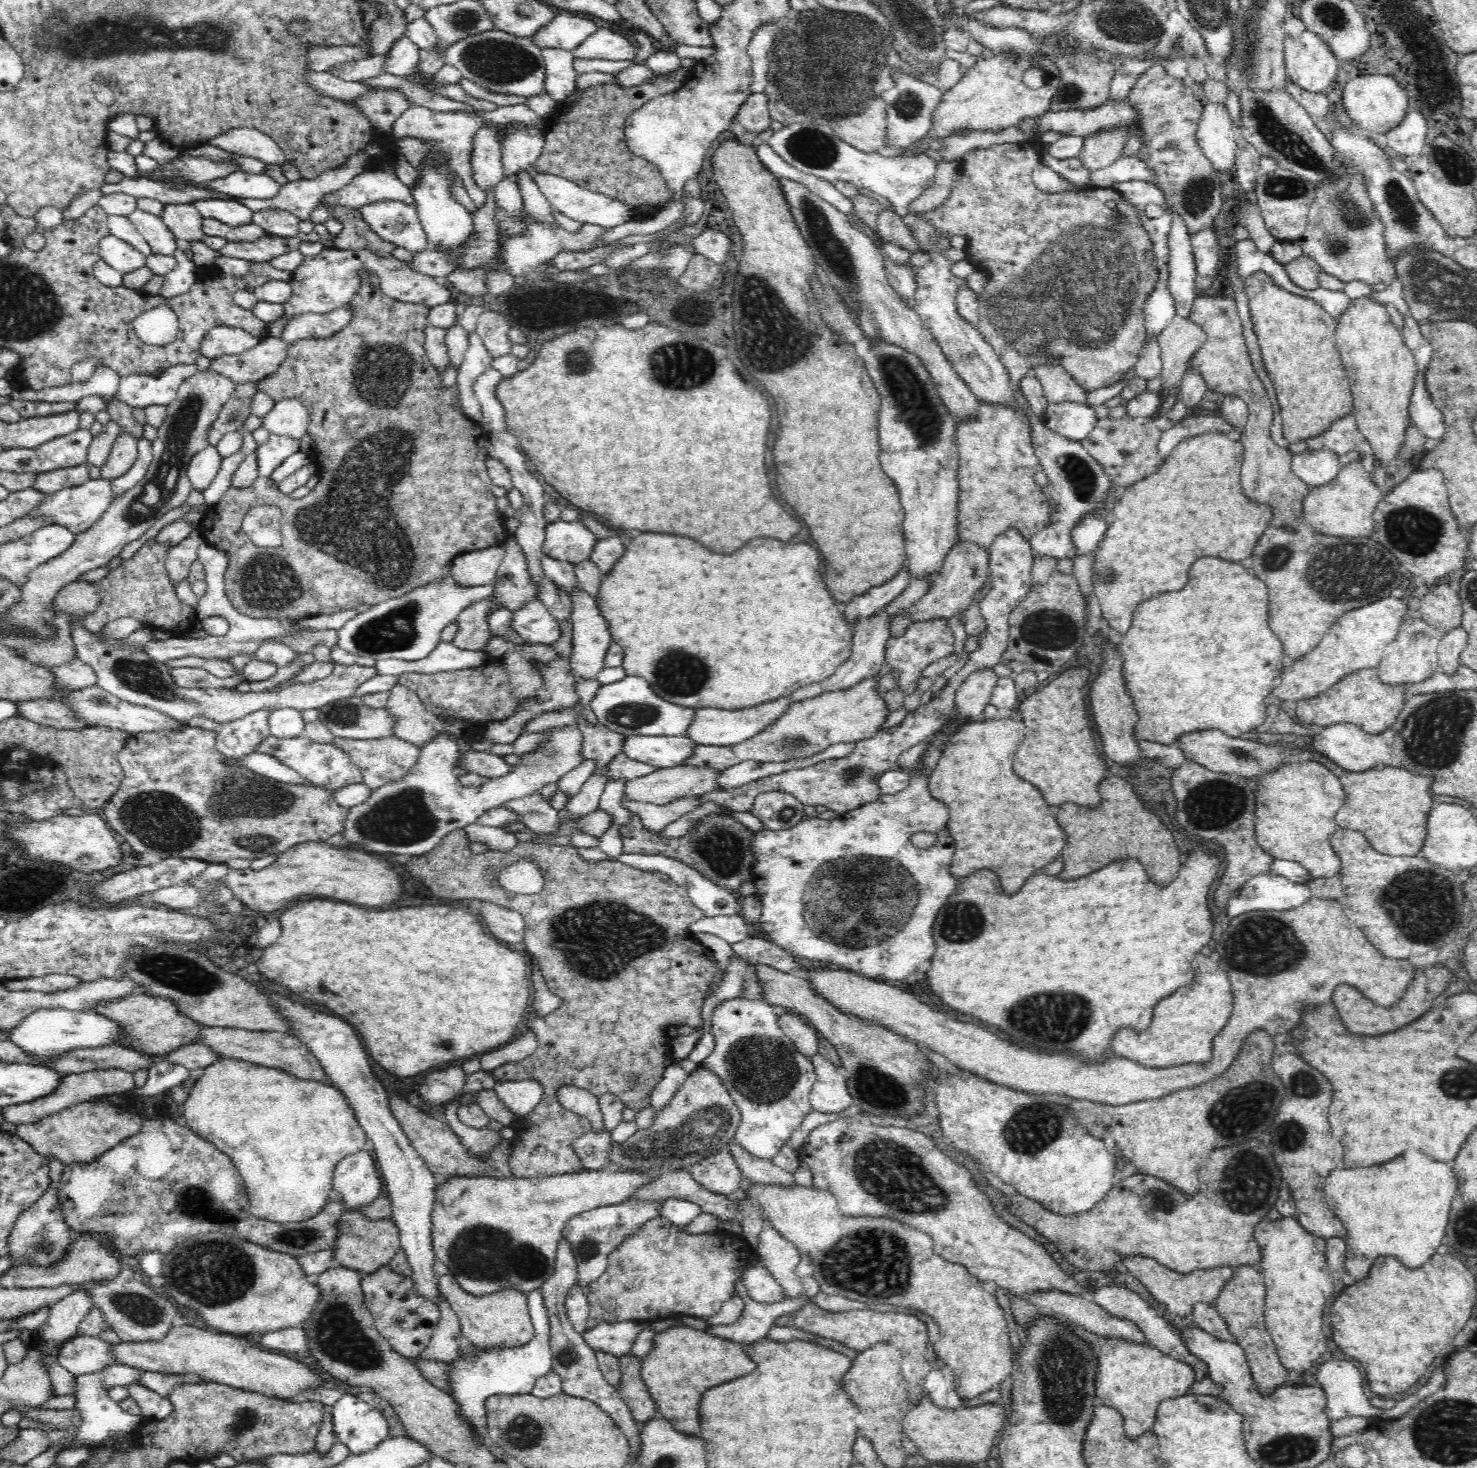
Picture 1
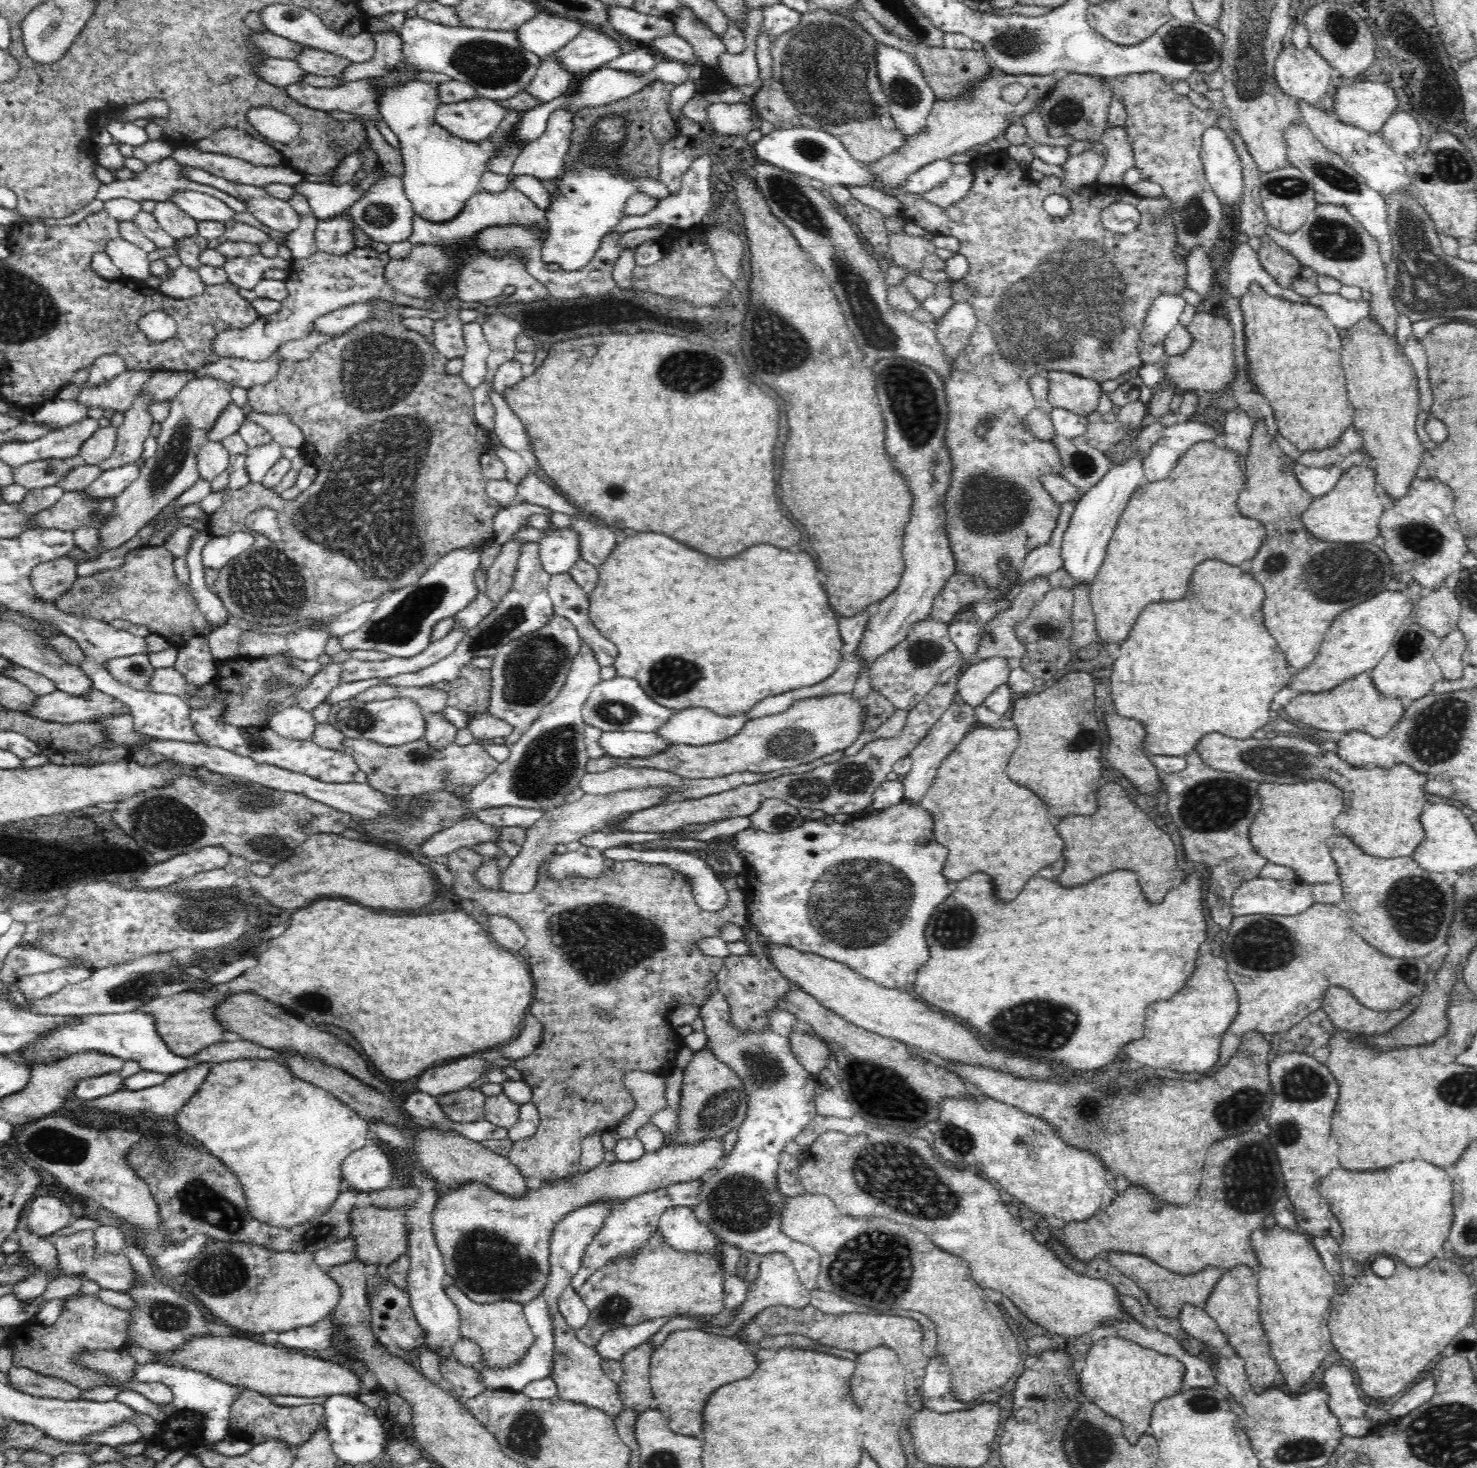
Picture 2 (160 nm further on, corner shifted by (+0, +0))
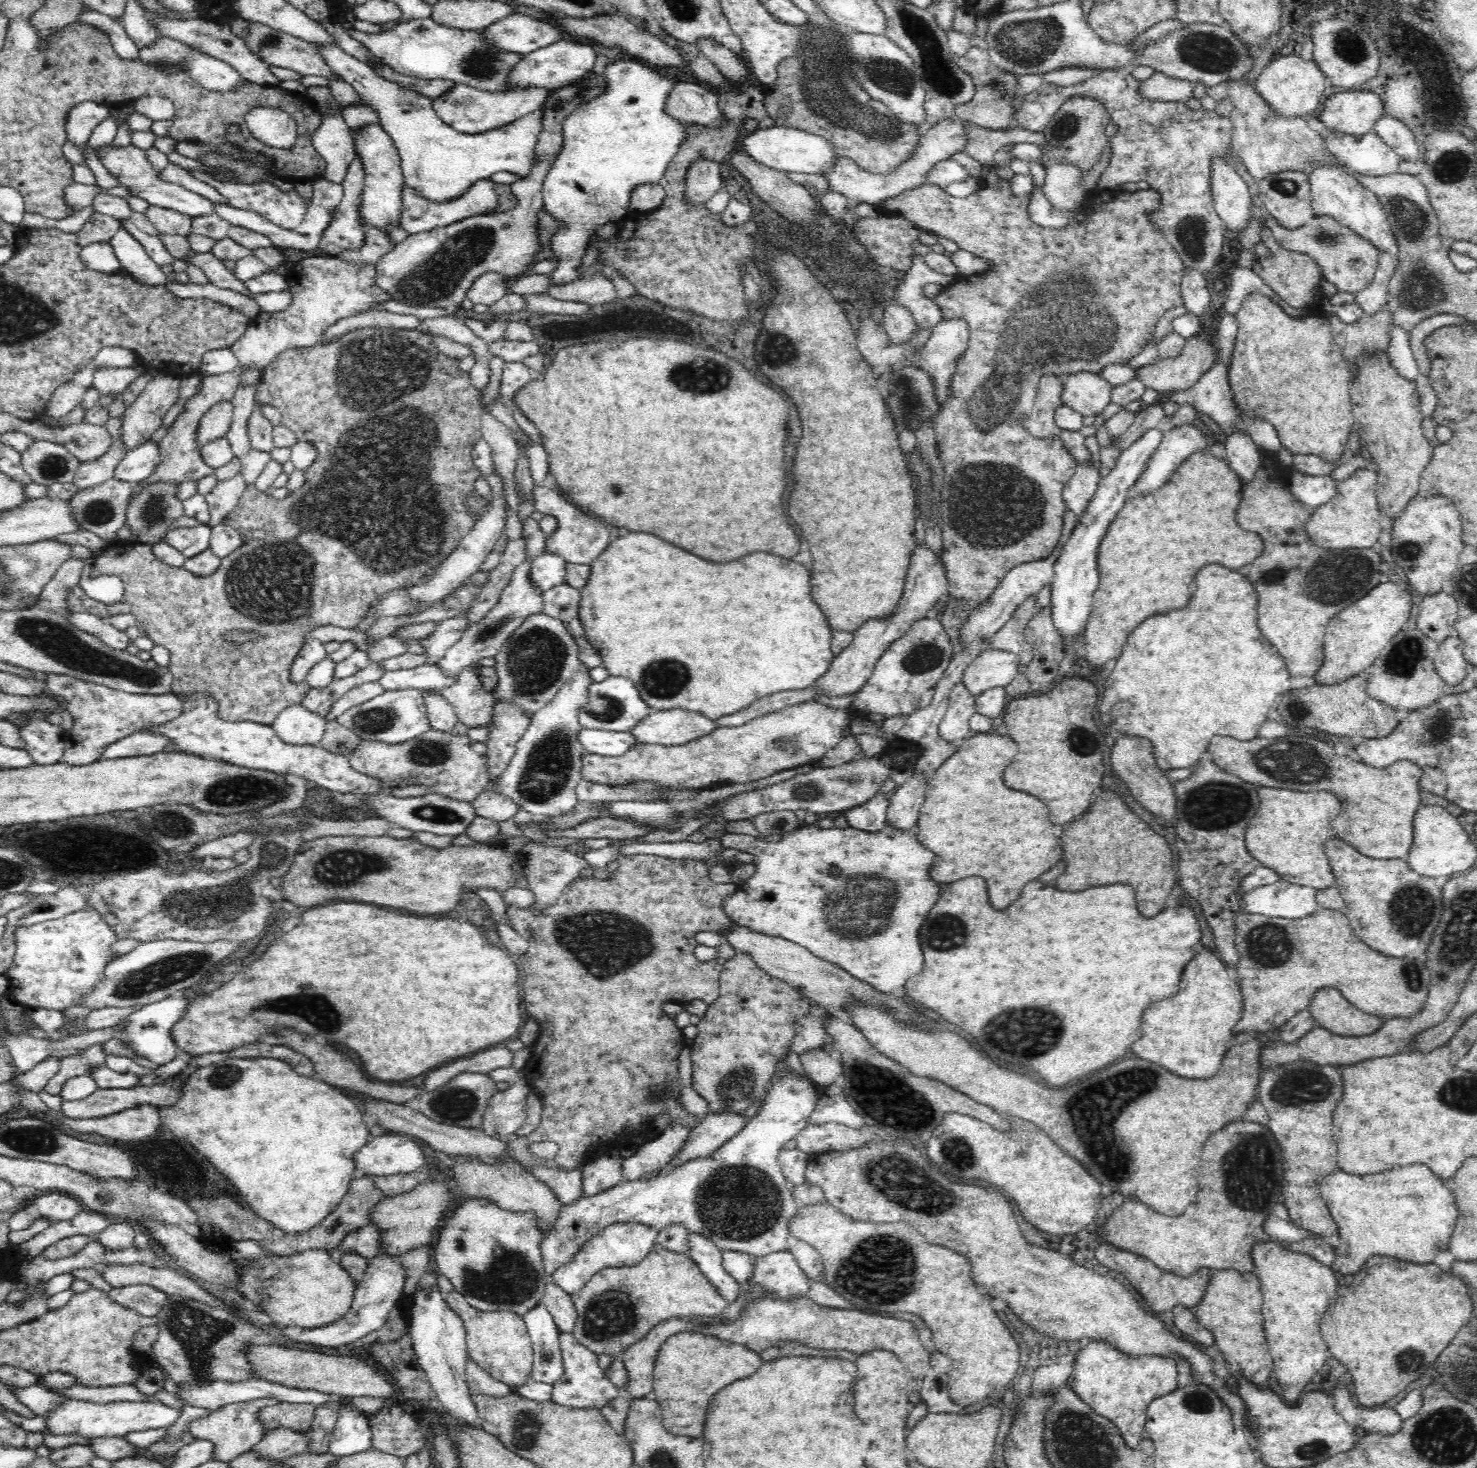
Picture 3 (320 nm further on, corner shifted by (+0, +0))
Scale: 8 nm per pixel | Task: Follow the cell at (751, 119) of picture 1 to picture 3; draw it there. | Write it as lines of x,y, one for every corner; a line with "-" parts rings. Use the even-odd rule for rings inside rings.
675,82
668,93
665,111
686,125
717,127
727,119
720,110
717,92
702,87
699,82

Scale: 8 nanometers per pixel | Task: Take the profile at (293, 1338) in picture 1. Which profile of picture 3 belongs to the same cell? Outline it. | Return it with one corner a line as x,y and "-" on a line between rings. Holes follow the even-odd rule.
381,1252
368,1263
364,1278
355,1288
352,1306
350,1306
348,1314
344,1318
332,1322
332,1324
326,1324
326,1326
320,1328
305,1329
303,1333
296,1337
296,1341
337,1348
349,1342
356,1342
364,1336
380,1330
386,1324
386,1318
388,1318
390,1310
402,1301
405,1280
406,1269
400,1263
400,1257

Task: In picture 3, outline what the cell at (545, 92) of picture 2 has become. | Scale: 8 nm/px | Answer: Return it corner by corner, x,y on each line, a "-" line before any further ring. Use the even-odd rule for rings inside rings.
456,83
447,93
433,99
433,109
454,130
466,134
478,134
510,124
535,110
542,109
550,94
547,88
516,88
506,92
483,91
465,84

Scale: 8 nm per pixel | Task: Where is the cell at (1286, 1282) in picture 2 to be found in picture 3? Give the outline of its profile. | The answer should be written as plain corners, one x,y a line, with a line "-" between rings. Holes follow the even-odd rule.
1282,1241
1256,1242
1252,1249
1254,1268
1260,1279
1263,1304
1262,1316
1270,1352
1274,1358
1274,1372
1282,1390
1281,1399
1293,1405
1302,1396
1314,1374
1326,1364
1328,1348
1322,1342
1320,1320
1326,1308
1336,1300
1334,1268
1323,1265
1308,1254
1288,1250

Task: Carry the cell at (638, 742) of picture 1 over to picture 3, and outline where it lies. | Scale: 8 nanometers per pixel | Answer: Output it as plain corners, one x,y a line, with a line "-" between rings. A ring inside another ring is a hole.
584,727
580,729
579,741
586,751
604,756
622,756
631,746
640,743
630,731
614,732

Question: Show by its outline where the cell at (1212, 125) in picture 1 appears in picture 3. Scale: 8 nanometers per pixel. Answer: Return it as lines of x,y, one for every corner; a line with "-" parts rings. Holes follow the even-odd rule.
1212,156
1210,186
1213,207
1230,232
1240,232
1251,222
1252,196
1234,165
1223,156

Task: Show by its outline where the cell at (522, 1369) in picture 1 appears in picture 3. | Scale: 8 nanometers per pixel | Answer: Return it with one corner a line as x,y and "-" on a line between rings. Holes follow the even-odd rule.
541,1301
523,1316
533,1344
533,1370
530,1380
554,1385
564,1375
560,1330

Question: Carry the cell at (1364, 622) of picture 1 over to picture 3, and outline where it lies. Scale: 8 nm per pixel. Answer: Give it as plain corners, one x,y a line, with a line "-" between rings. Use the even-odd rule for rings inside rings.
1384,582
1376,586
1368,596
1354,602
1352,606
1338,612
1325,632
1324,666
1318,670
1317,684
1333,685
1347,678
1361,675
1362,670
1372,666
1380,656
1382,649
1404,628
1410,616
1412,598
1398,584

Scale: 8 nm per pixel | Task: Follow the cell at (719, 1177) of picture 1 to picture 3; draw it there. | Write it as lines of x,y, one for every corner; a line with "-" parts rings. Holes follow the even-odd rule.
624,1222
606,1226
598,1234
589,1238
572,1257
572,1260
565,1265
560,1265
551,1274
550,1279
570,1295
580,1292
586,1286
586,1282
590,1281
591,1276
600,1270
612,1266
634,1266
642,1262
642,1259
646,1258
650,1250
656,1246
657,1233
654,1227
642,1223

